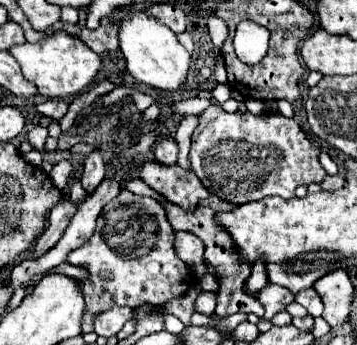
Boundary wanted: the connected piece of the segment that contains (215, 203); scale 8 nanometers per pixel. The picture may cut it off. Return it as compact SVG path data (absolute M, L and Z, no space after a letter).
M211 195L207 201L201 201L201 205L207 205L207 207L211 207L213 211L231 211L231 209L235 209L237 205L231 205L231 203L227 203L227 201L223 201L223 199L219 199L217 195Z

